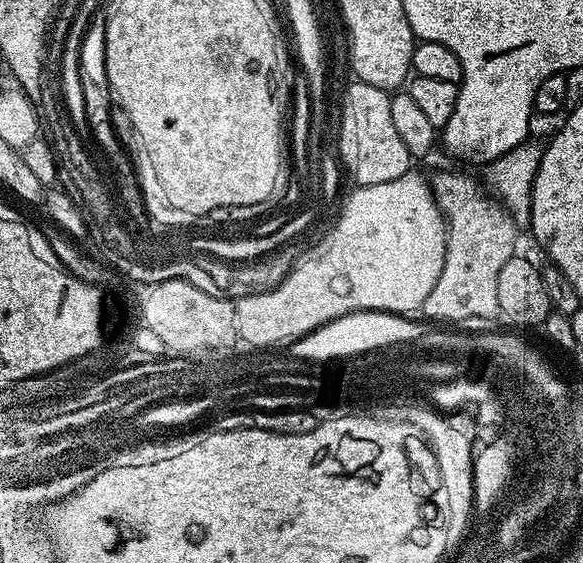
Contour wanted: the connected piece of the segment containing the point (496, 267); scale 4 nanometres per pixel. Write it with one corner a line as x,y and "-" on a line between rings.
439,170
430,175
429,185
440,212
449,221
441,276
437,276
433,292
429,292
423,301
422,317
432,323
439,322
435,324
457,324
453,322
467,322
470,318
498,319
497,275
516,253
515,219
498,198
484,189
481,182
479,187
477,179
459,170

